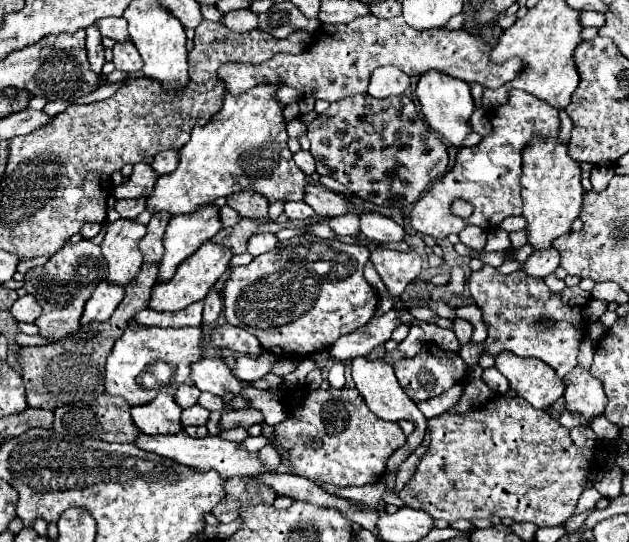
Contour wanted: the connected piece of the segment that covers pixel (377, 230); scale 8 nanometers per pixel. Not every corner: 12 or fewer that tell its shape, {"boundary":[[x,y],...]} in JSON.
{"boundary":[[380,213],[360,215],[362,233],[376,243],[404,241],[404,229]]}

